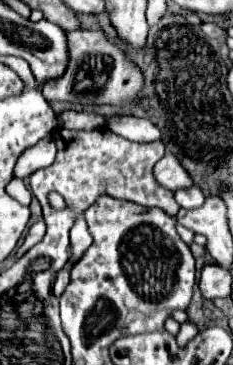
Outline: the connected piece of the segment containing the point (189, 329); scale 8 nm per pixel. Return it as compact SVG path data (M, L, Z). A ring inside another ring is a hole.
M181 324L181 330L177 334L177 344L187 346L187 342L191 342L195 336L197 336L197 328L193 324Z

